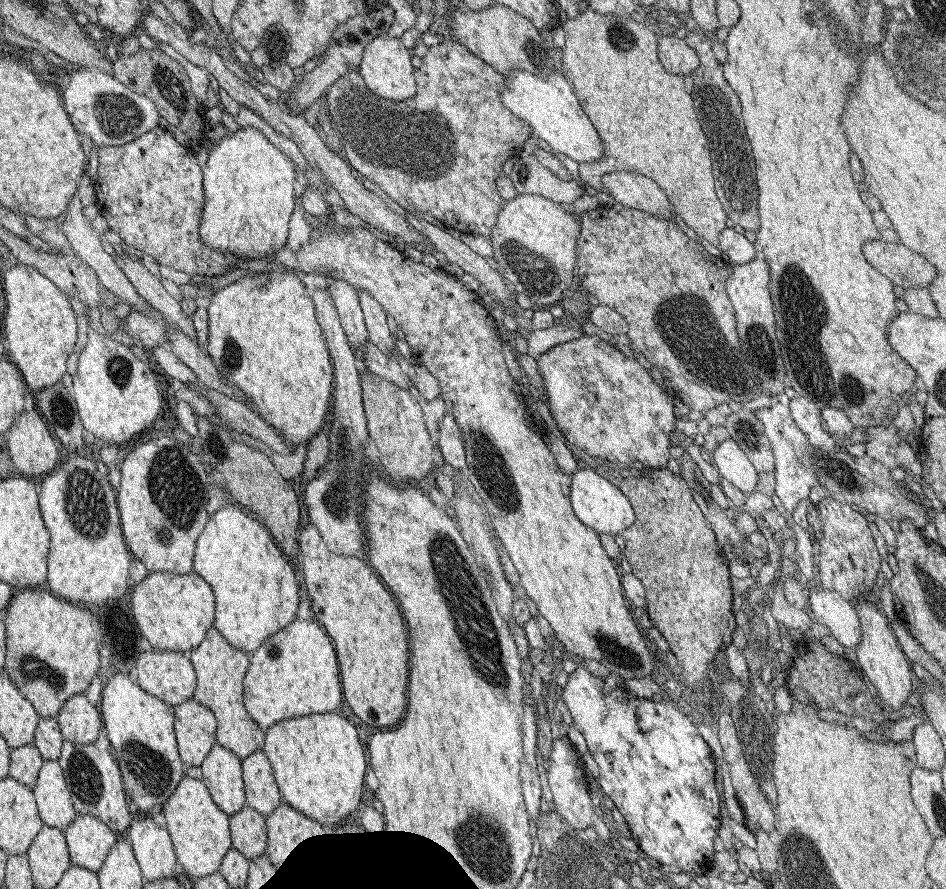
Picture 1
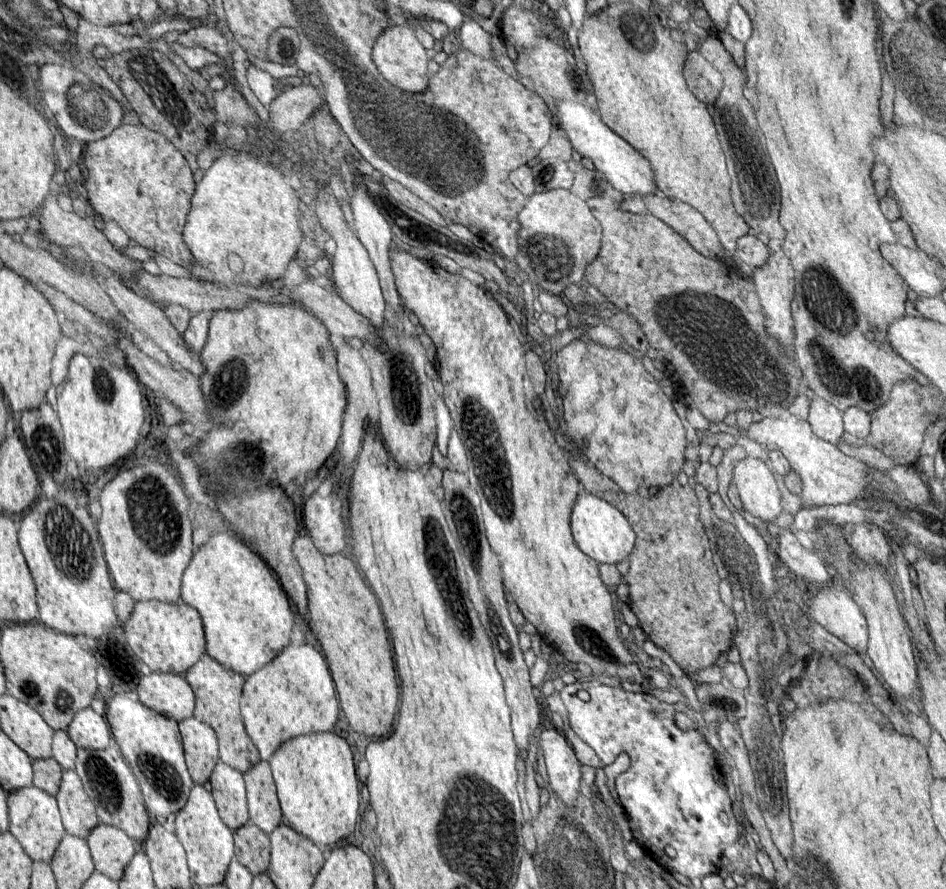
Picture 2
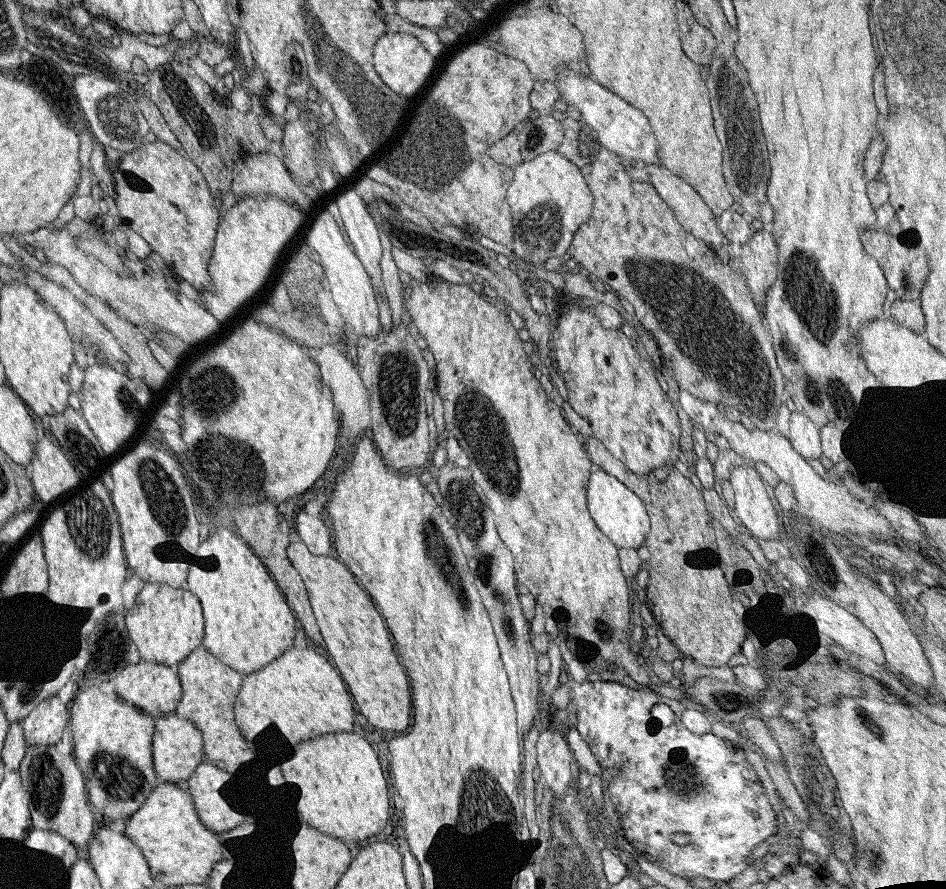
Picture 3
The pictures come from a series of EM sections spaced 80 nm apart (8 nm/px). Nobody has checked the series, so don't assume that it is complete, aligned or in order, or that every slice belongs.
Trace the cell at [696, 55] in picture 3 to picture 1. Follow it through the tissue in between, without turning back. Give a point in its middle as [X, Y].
[677, 58]

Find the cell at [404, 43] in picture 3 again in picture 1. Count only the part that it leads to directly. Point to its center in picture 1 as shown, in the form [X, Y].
[386, 65]

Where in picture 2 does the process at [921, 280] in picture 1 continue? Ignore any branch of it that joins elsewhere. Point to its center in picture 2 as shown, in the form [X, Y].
[925, 274]

